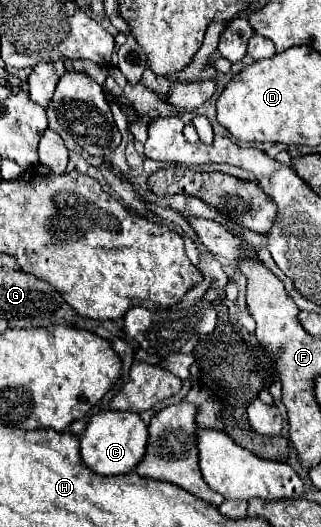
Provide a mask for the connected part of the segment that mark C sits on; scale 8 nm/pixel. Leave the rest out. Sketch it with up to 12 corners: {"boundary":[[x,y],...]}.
{"boundary":[[102,410],[80,436],[86,466],[134,472],[148,426],[136,412]]}

